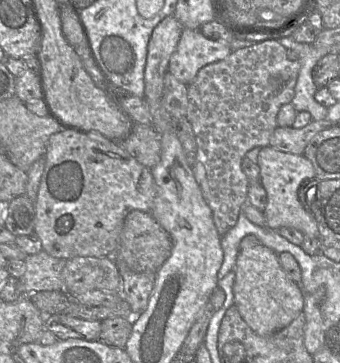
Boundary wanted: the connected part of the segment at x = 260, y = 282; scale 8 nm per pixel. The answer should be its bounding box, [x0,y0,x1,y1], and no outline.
[234,243,303,336]

